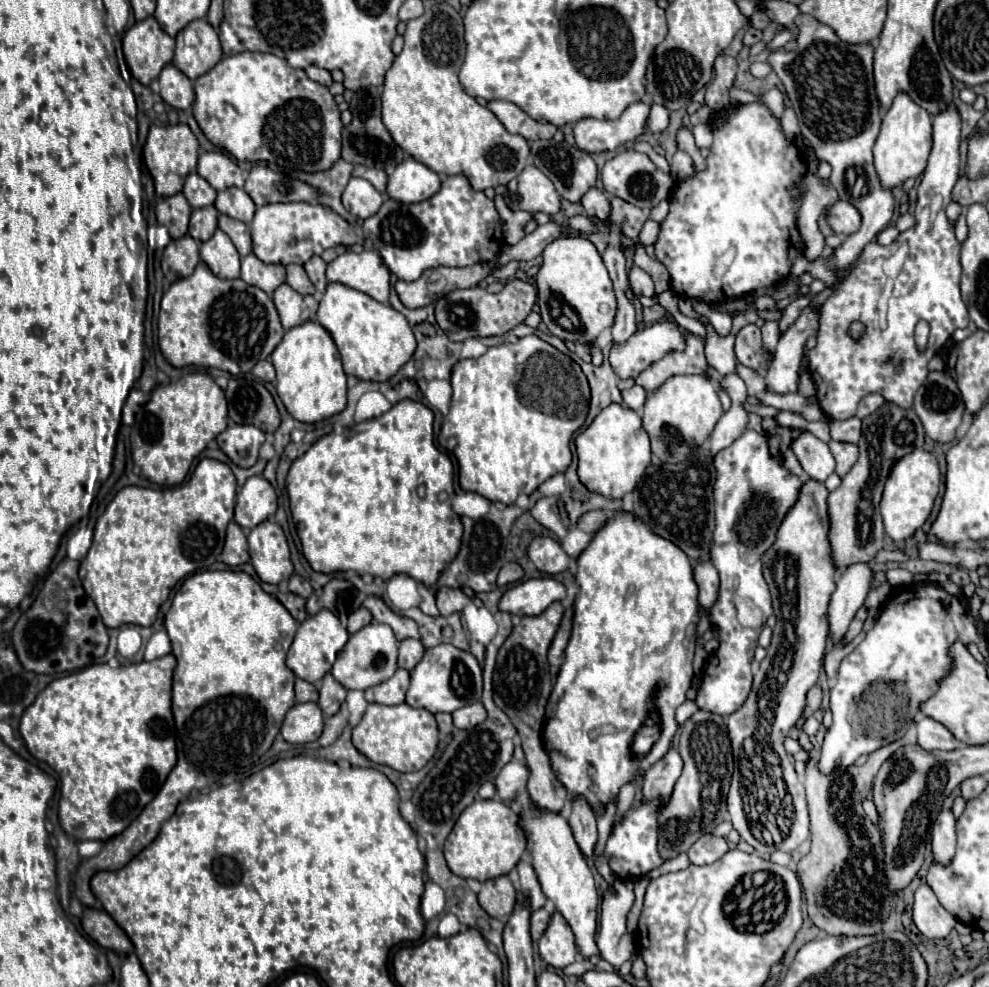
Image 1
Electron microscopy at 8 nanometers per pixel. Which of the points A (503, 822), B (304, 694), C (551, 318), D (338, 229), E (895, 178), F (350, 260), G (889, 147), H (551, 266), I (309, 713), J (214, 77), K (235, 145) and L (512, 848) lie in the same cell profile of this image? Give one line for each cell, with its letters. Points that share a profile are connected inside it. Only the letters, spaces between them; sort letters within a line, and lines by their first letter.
A L
B
C H
D
E G
F
I
J K

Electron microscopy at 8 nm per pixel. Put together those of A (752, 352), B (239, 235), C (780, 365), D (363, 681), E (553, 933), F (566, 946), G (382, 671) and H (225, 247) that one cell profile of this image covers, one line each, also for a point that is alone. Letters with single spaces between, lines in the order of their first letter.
A
B
C
D G
E F
H

